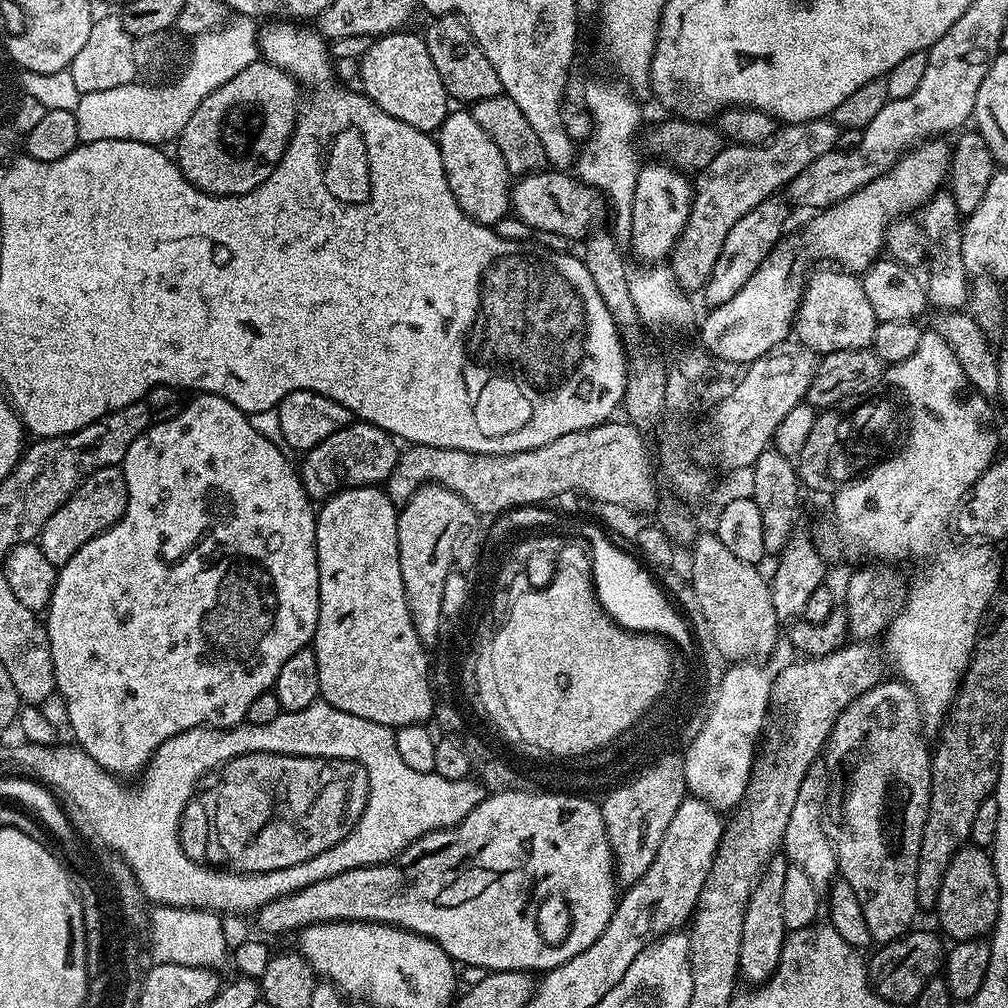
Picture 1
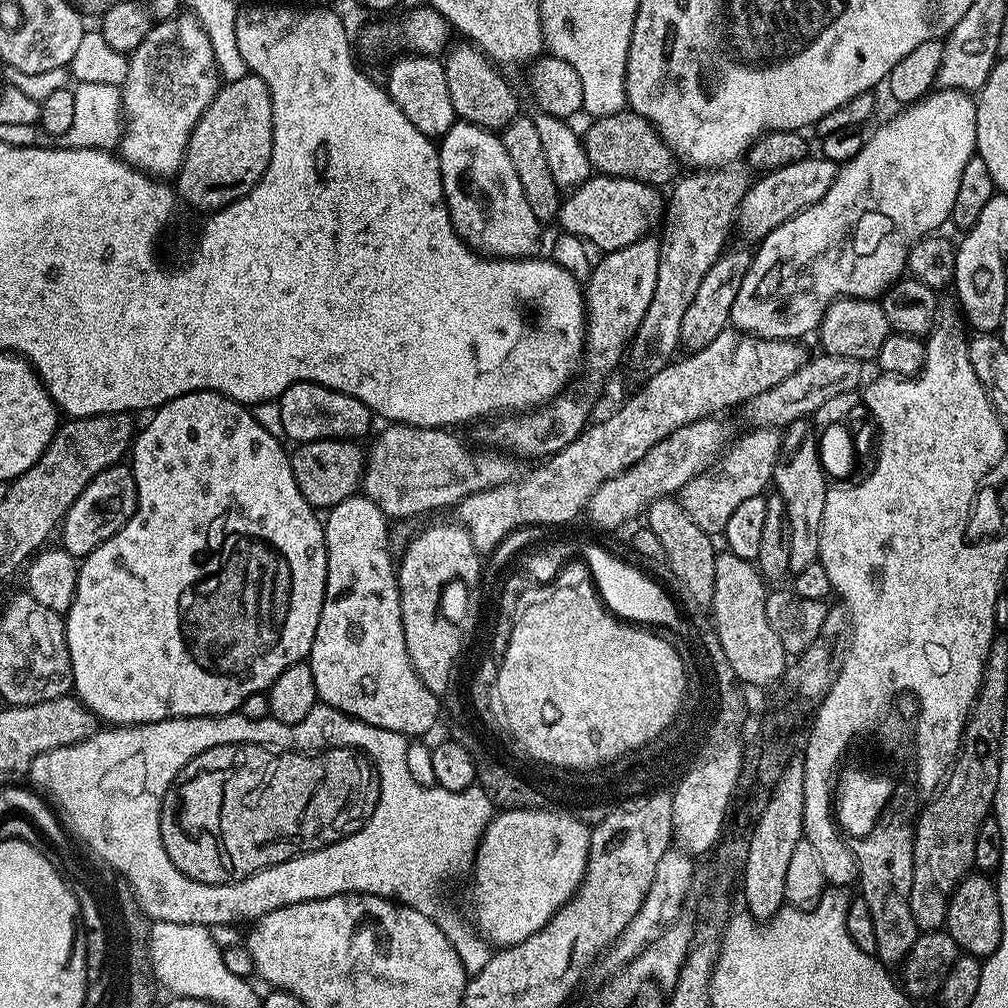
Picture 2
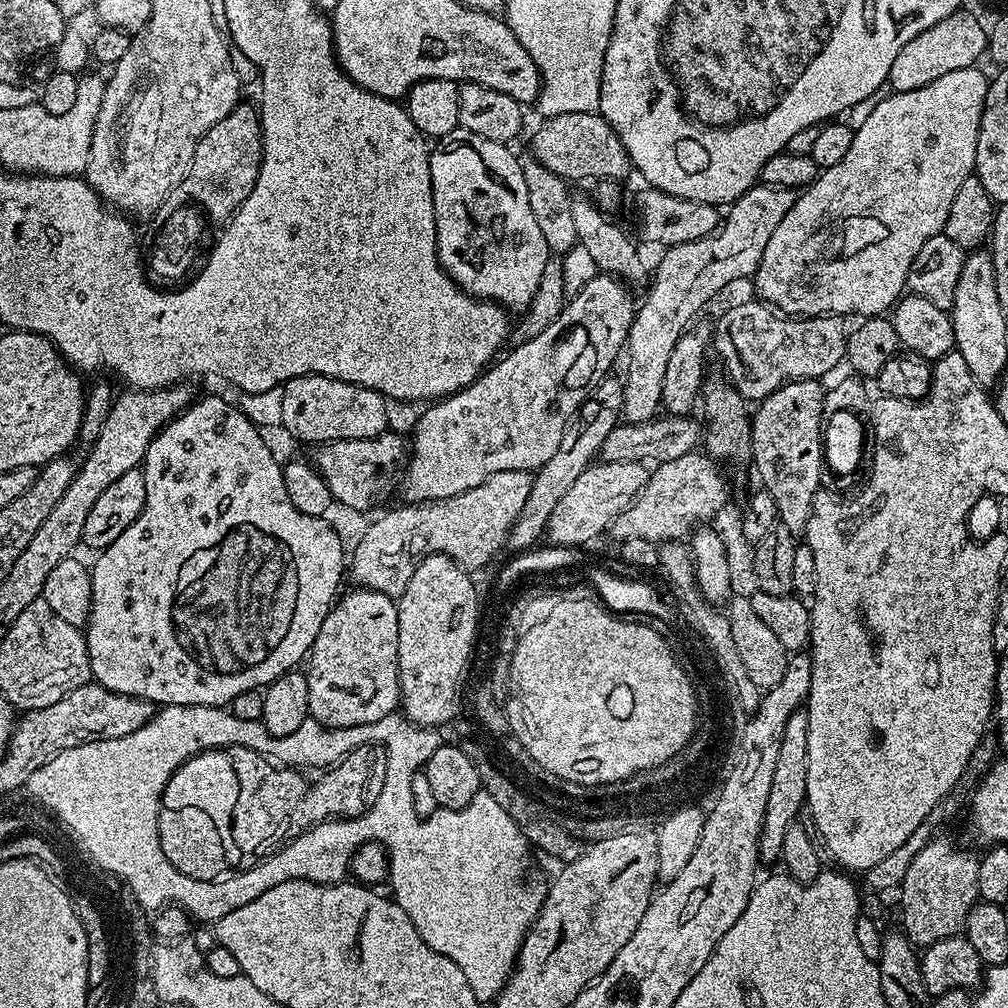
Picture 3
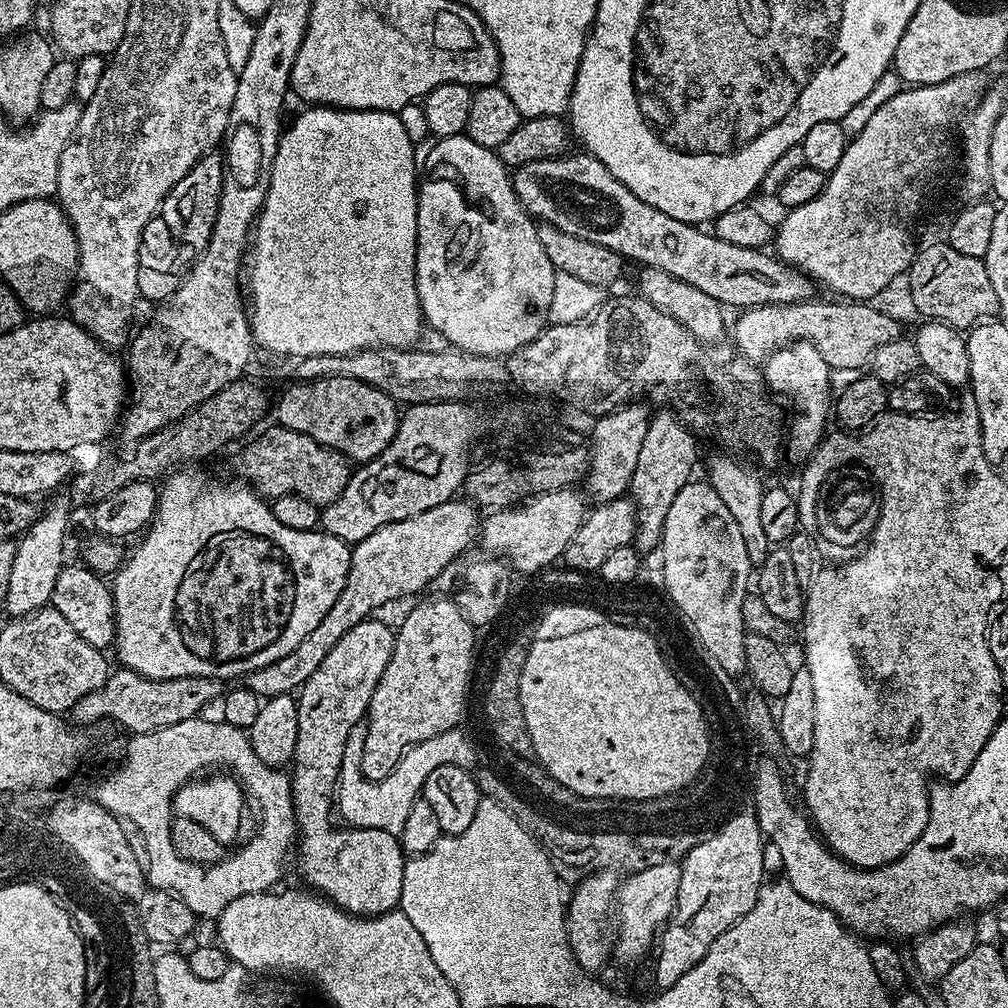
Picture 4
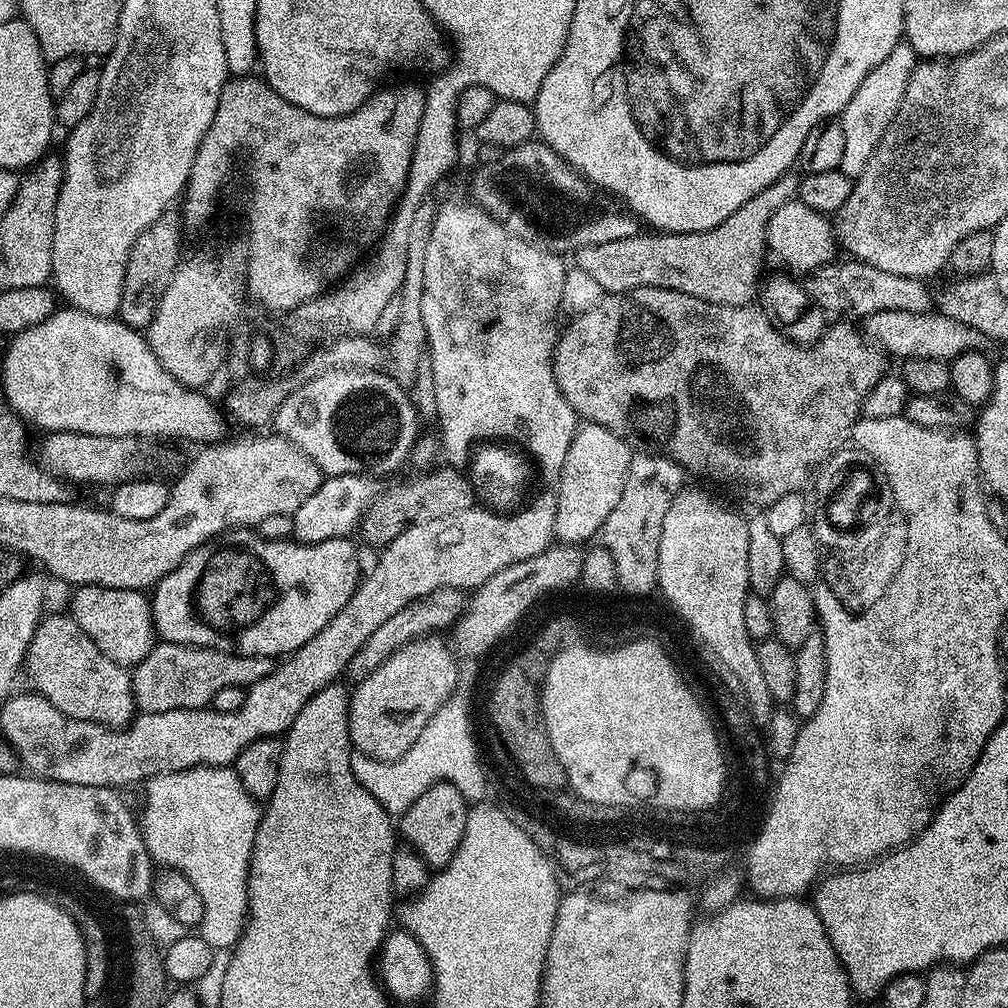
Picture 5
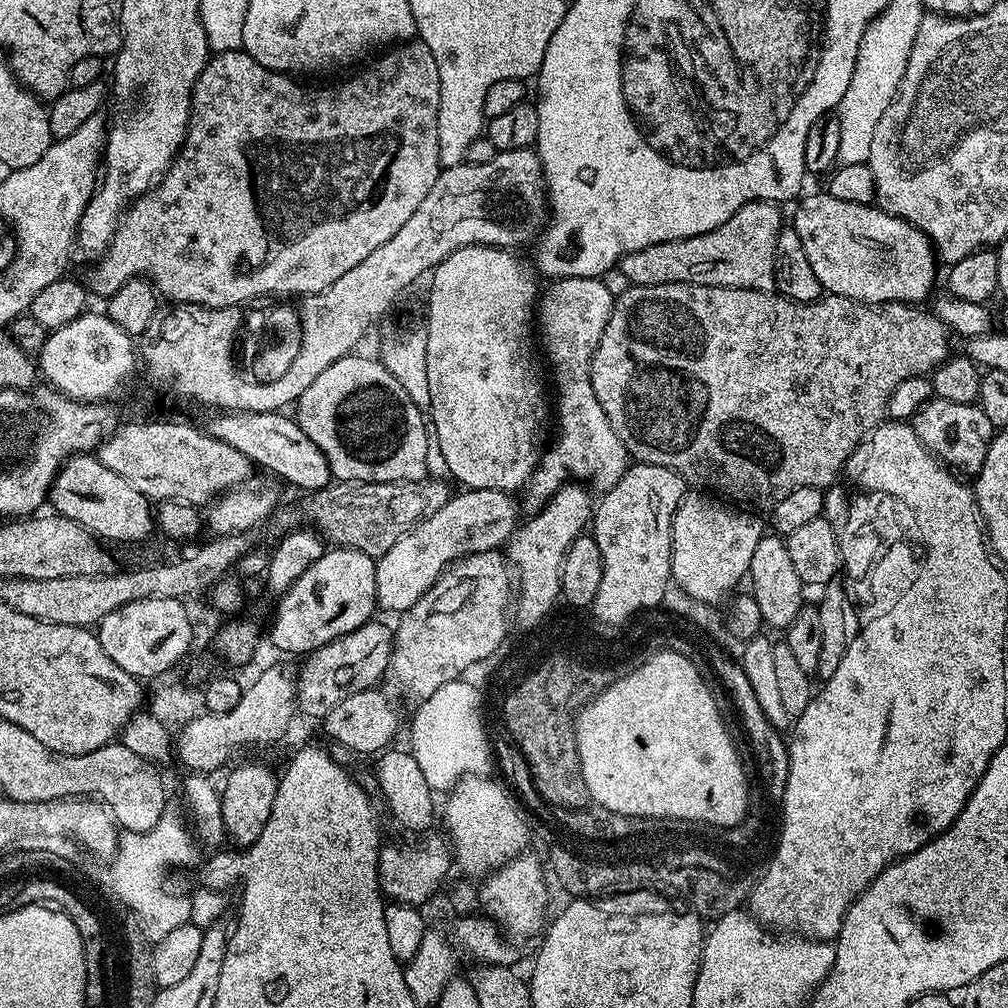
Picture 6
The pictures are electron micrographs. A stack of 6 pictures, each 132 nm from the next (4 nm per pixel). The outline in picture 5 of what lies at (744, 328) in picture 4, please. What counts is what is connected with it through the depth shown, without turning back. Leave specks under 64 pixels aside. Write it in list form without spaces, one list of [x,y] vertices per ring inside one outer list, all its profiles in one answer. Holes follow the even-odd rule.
[[[882,310],[863,321],[862,331],[871,343],[889,357],[900,356],[901,361],[914,358],[934,358],[951,362],[967,352],[979,352],[985,347],[986,339],[974,326],[944,316],[938,310],[911,312],[910,310]]]

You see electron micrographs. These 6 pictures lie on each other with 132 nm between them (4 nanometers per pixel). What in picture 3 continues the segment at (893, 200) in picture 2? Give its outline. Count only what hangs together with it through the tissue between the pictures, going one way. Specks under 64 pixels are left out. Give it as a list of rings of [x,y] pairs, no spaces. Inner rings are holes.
[[[978,69],[950,70],[918,90],[892,92],[874,106],[870,118],[854,129],[854,142],[842,162],[823,169],[778,222],[754,277],[759,299],[789,318],[848,318],[851,312],[856,318],[884,316],[899,301],[918,250],[943,233],[954,194],[976,167],[978,130],[990,83]]]

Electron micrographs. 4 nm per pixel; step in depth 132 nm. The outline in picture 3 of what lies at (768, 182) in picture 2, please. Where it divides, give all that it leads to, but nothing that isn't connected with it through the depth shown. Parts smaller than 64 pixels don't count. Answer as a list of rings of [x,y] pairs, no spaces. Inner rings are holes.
[[[759,182],[752,185],[752,187],[746,189],[745,192],[738,199],[733,200],[730,207],[726,212],[726,219],[721,223],[720,227],[715,232],[711,232],[706,238],[698,238],[694,242],[682,242],[681,244],[675,244],[672,248],[664,248],[662,254],[664,257],[660,260],[660,265],[656,268],[656,277],[652,280],[652,285],[648,288],[648,293],[644,296],[644,301],[639,301],[636,315],[632,318],[632,325],[628,331],[628,342],[626,345],[626,356],[628,352],[628,377],[623,377],[624,388],[624,404],[622,416],[629,424],[644,424],[650,419],[653,419],[661,411],[662,405],[660,399],[662,398],[662,382],[664,381],[664,375],[666,374],[666,366],[670,363],[670,350],[674,350],[674,342],[678,342],[678,338],[683,332],[693,323],[692,315],[695,312],[700,312],[716,295],[719,294],[723,288],[731,286],[735,280],[744,280],[747,278],[755,277],[758,266],[762,262],[762,254],[766,254],[766,246],[770,243],[770,237],[774,235],[774,230],[778,230],[778,222],[782,222],[782,218],[786,218],[786,213],[790,210],[790,206],[794,206],[797,193],[790,188],[775,188],[774,186],[766,186]]]

